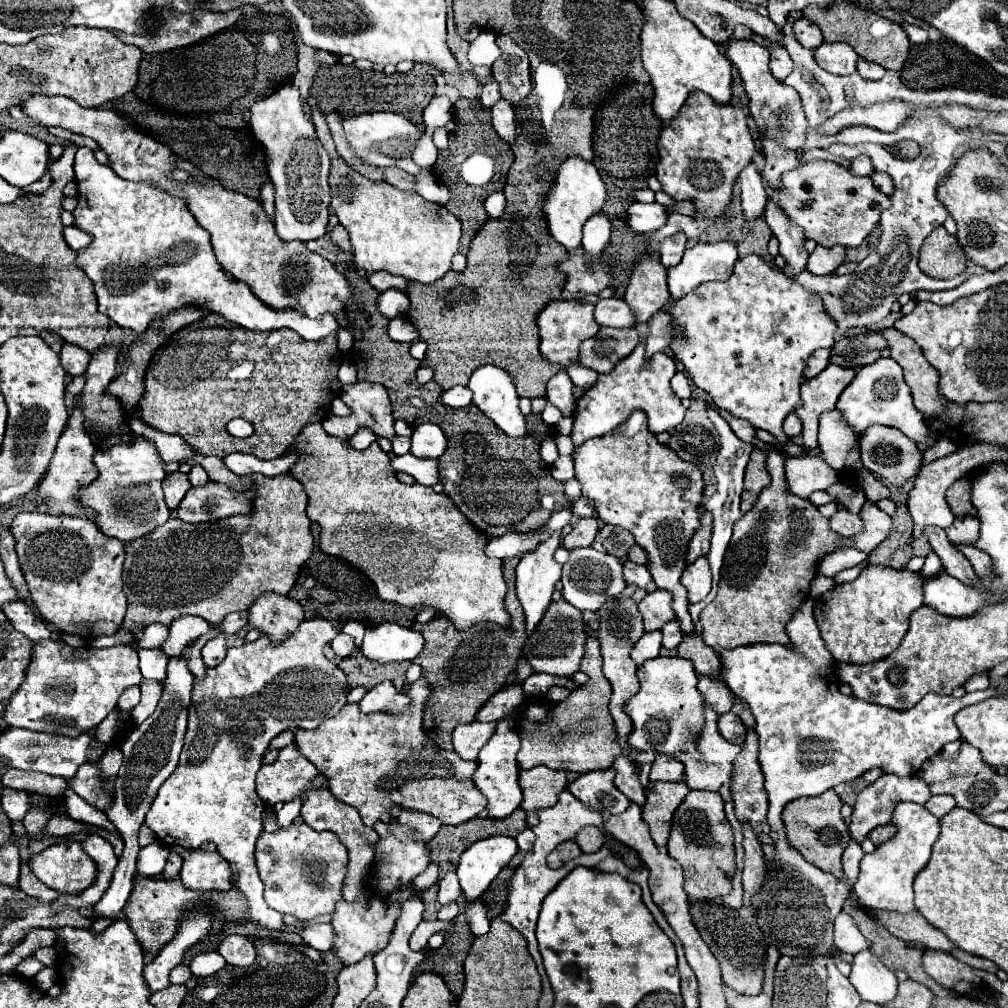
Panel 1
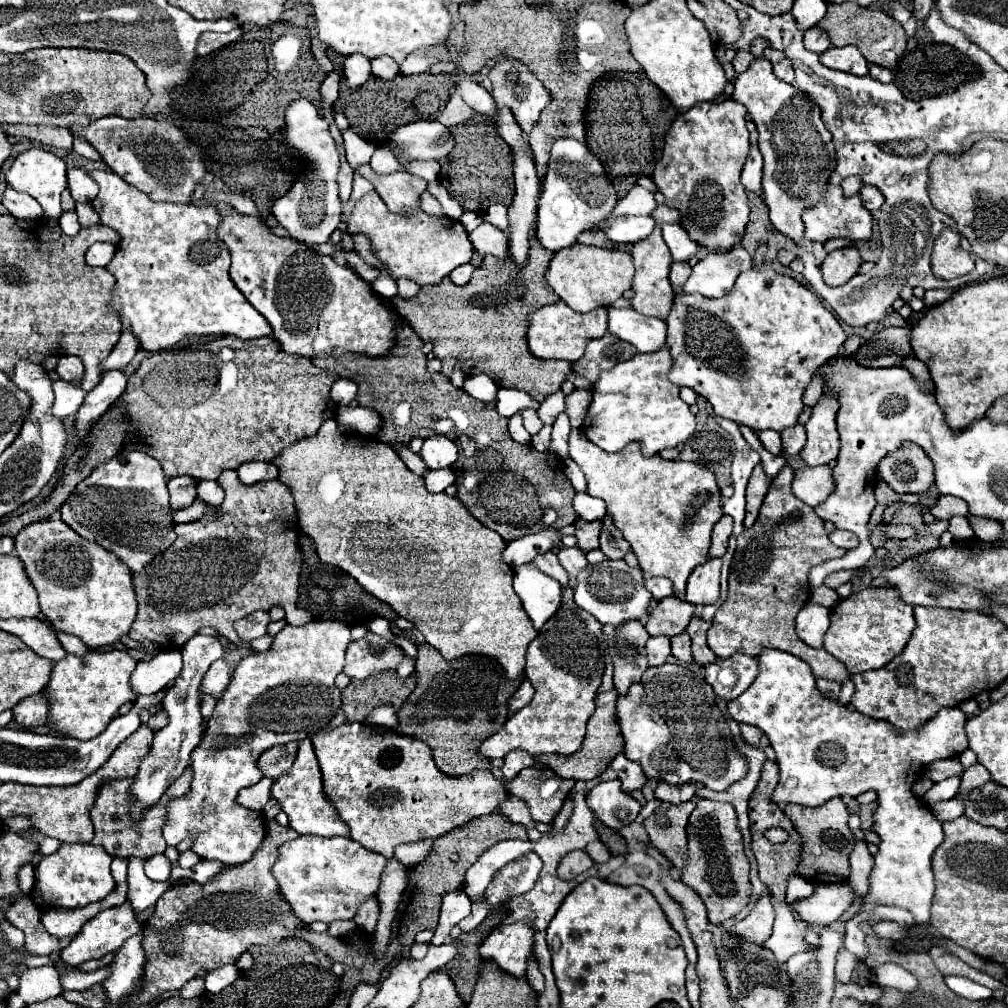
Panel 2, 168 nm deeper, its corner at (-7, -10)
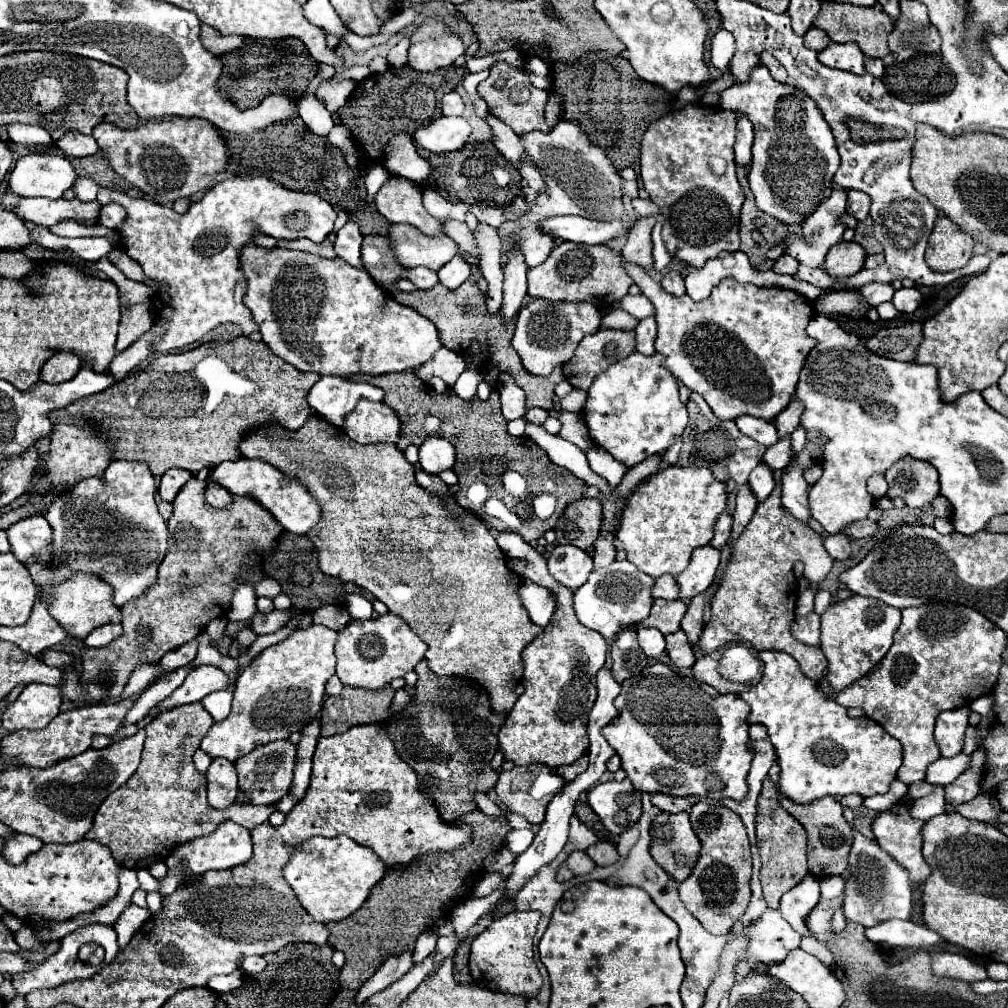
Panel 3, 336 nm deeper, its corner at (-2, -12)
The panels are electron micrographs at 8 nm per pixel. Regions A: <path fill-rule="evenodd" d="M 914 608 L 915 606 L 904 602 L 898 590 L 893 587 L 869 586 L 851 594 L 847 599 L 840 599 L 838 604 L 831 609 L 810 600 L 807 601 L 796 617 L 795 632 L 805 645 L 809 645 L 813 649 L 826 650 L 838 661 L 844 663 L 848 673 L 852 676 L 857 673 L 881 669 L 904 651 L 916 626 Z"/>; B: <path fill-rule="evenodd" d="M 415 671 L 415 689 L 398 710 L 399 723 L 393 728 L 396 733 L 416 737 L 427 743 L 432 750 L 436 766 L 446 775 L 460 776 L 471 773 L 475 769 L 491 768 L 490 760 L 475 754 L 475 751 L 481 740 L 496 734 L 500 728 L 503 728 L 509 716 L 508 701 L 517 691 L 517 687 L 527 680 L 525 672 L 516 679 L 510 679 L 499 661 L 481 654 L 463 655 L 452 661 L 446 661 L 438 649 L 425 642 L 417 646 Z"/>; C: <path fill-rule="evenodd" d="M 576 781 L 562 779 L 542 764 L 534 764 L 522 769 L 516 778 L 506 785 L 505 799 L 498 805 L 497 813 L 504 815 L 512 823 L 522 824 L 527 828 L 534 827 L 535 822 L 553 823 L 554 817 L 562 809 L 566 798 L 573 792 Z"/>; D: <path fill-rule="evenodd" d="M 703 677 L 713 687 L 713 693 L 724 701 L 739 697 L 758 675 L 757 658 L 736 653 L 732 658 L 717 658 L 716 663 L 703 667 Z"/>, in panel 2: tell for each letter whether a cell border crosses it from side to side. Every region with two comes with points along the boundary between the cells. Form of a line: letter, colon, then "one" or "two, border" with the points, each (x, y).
A: two, border (831, 609), (828, 617), (829, 625), (822, 639), (823, 648)
B: one
C: two, border (506, 792), (517, 796), (525, 802), (529, 815), (534, 822)
D: one

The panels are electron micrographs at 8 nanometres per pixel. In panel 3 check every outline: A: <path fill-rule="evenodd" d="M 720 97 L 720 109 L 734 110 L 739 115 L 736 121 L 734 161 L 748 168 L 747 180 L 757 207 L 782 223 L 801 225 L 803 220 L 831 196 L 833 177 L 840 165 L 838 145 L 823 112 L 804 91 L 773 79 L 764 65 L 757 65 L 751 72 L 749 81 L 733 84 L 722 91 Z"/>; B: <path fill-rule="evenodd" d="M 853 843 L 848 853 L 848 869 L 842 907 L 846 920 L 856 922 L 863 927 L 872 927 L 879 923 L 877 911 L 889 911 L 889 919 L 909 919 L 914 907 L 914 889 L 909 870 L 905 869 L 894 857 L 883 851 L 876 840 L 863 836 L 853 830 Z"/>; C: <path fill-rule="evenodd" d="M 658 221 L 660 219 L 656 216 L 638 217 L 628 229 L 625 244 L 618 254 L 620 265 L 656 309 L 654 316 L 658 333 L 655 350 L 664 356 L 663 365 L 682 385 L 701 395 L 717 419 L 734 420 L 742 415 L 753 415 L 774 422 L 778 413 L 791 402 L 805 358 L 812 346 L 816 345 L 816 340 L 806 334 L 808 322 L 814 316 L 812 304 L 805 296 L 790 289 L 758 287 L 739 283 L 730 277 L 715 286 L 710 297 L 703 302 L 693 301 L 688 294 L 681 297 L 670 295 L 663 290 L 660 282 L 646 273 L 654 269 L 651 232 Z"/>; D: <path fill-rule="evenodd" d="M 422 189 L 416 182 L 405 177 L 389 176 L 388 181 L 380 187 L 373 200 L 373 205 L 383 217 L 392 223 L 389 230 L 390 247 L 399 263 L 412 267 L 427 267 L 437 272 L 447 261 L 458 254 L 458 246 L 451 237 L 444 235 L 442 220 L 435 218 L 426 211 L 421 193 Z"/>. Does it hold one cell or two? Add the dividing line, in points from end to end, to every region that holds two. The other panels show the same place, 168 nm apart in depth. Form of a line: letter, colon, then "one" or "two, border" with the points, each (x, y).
A: two, border (739, 115), (741, 113), (744, 114), (750, 120), (753, 127), (749, 167)
B: one
C: two, border (619, 252), (627, 259), (638, 264), (645, 271)
D: two, border (392, 224), (410, 224), (429, 236), (443, 234)

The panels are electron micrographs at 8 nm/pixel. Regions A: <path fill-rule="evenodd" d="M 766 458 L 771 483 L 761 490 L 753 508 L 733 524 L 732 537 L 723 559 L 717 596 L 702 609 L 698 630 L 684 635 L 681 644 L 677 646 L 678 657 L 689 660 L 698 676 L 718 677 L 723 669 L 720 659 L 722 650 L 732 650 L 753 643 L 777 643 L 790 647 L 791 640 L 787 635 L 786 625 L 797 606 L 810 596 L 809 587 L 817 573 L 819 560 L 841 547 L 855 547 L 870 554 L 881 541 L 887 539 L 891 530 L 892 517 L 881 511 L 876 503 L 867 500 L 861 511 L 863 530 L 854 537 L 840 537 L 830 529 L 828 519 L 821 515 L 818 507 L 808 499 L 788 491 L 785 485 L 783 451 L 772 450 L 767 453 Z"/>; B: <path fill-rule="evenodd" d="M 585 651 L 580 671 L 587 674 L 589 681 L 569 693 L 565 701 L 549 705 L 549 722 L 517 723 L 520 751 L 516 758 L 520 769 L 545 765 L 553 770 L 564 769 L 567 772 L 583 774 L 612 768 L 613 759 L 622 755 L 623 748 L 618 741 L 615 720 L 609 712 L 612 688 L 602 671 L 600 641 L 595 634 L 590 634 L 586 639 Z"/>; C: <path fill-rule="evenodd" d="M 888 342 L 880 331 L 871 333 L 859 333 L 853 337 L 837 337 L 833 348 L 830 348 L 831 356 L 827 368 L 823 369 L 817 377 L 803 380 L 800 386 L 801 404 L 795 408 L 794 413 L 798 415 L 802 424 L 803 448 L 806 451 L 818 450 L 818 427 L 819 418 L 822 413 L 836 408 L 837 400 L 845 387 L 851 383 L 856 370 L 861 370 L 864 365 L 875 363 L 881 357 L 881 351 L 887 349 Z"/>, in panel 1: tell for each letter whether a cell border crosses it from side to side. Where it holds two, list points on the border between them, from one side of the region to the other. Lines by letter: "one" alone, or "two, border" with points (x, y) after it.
A: two, border (698, 630), (702, 640), (719, 654)
B: one
C: two, border (830, 362), (843, 366), (855, 370)

